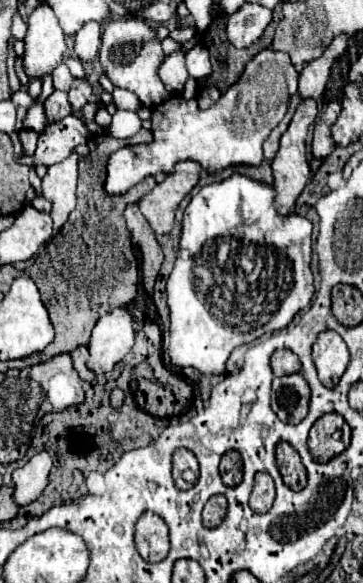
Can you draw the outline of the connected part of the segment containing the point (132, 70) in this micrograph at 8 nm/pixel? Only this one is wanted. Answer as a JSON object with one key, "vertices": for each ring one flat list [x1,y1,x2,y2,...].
{"vertices":[[116,19,104,27,100,47,100,63,104,73,116,87,136,93,142,105,148,109,160,105,162,101,166,101,166,97,170,97,170,93,164,89,164,83,156,73,162,61,164,51,160,47,160,41,156,39,156,31,142,19]]}

